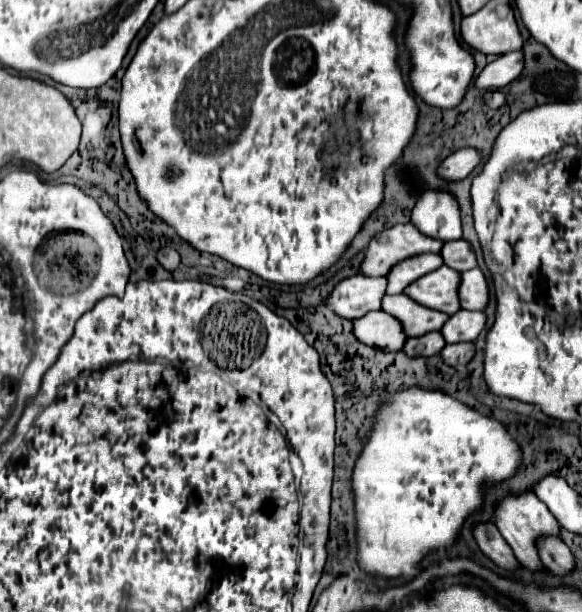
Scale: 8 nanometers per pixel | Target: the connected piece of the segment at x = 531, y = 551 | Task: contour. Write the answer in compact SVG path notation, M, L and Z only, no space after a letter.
M531 492L521 494L521 496L507 496L499 502L497 510L495 510L495 524L501 532L501 536L507 540L507 544L513 548L517 560L531 572L543 572L545 566L539 558L539 550L537 550L537 538L541 536L557 536L559 538L559 522L555 520L555 516L549 514L547 506Z

